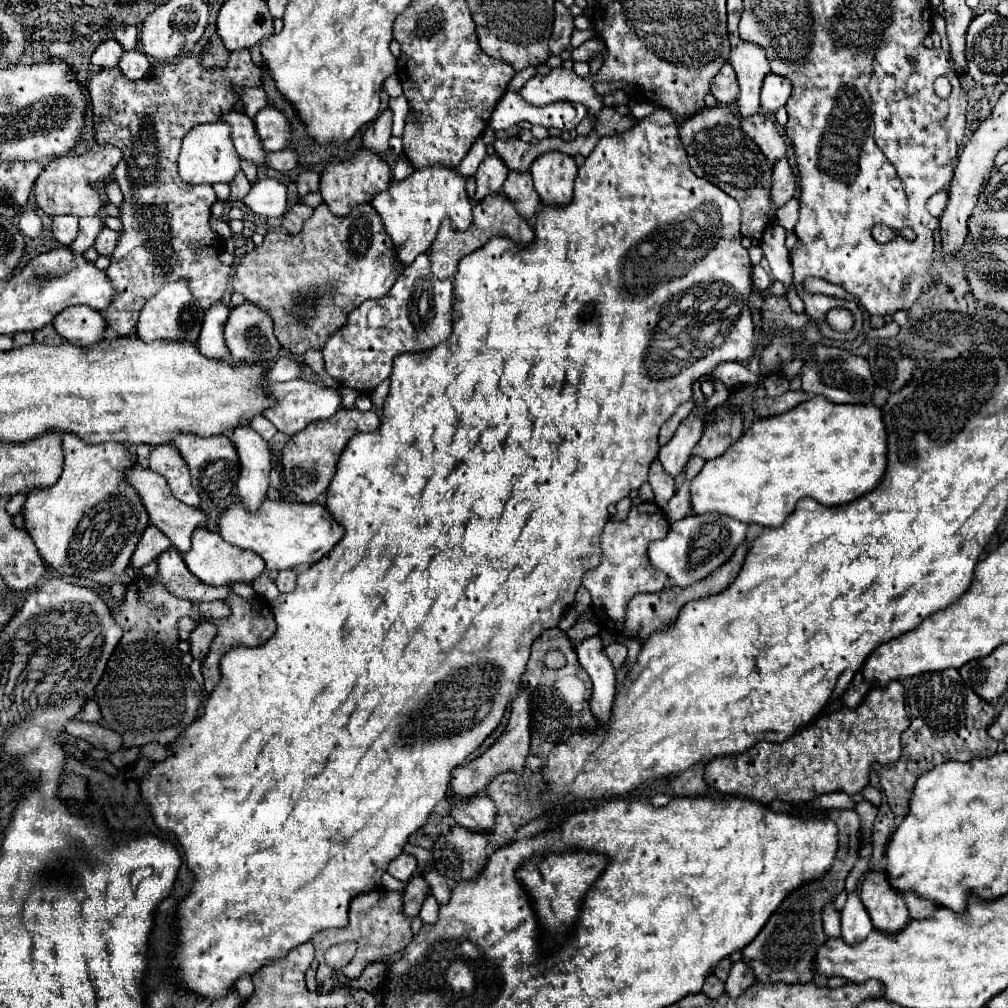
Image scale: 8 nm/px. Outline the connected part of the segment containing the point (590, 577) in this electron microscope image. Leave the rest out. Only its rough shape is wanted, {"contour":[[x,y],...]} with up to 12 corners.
{"contour":[[656,502],[602,532],[602,564],[584,574],[598,624],[624,628],[626,604],[668,580],[648,544],[668,534]]}

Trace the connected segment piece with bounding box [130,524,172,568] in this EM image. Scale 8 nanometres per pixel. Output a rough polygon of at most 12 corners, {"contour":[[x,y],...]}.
{"contour":[[152,524],[144,530],[130,566],[156,560],[172,542]]}

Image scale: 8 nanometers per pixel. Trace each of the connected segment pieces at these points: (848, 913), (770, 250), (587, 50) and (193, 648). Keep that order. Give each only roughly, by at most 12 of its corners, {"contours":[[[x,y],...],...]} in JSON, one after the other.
{"contours":[[[856,892],[840,914],[846,944],[862,942],[872,920]],[[770,224],[762,250],[772,278],[790,286],[792,266],[784,246],[786,230]],[[600,38],[572,50],[574,62],[588,62],[604,50]],[[202,622],[190,634],[190,654],[204,660],[216,626]]]}

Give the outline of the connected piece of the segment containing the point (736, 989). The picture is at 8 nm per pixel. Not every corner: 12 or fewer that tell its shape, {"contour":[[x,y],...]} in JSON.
{"contour":[[744,962],[732,964],[724,992],[738,998],[754,984]]}

